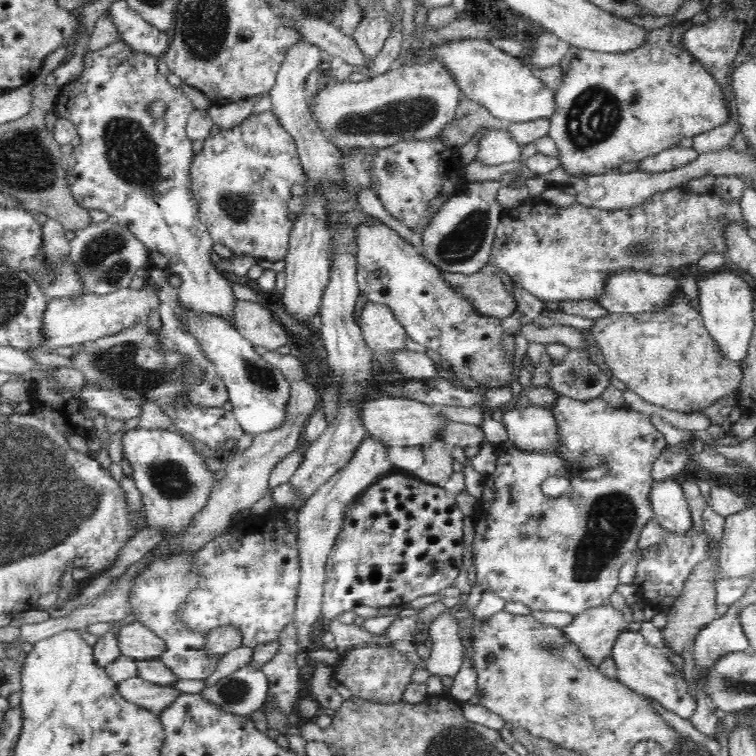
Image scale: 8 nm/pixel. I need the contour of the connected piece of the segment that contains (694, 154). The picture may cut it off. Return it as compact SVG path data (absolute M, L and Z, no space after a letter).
M680 145L673 146L659 152L658 154L649 156L637 162L637 170L644 172L662 172L680 168L693 160L696 160L700 155L694 148L682 148Z

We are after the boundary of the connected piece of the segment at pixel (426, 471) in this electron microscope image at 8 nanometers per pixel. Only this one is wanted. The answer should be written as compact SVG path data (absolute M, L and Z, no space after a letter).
M437 440L436 443L421 447L425 454L424 464L411 476L421 479L424 483L440 486L445 484L453 474L453 458L444 450L443 441Z

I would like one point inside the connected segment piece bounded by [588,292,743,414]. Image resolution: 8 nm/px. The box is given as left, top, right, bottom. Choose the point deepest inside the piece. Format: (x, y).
(668, 358)

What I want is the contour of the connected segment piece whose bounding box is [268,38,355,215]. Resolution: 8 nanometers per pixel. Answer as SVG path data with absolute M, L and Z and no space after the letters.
M303 38L296 40L286 50L286 56L283 57L278 74L276 74L275 84L270 88L268 95L272 100L272 113L276 115L280 125L288 131L296 143L301 166L304 168L304 176L308 176L310 179L317 177L317 180L322 180L329 198L338 200L337 210L334 211L334 214L344 215L348 213L348 210L353 210L355 204L352 204L351 200L347 200L346 194L340 193L338 189L330 186L331 177L337 173L339 147L334 146L324 136L322 129L307 110L308 94L305 92L305 82L322 58L323 52L318 45L303 40Z

